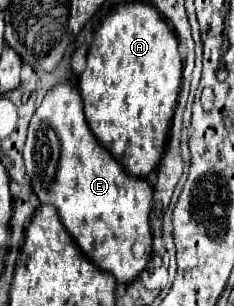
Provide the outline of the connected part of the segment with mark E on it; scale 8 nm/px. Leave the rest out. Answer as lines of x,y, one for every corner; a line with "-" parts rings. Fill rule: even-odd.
57,84
47,92
43,104
31,118
23,158
33,192
37,194
41,204
51,204
57,208
65,230
75,242
79,242
79,250
87,254
87,258
99,270
113,274
119,284
135,282
147,268
153,246
153,232
149,224
153,190
143,178
131,178
129,174
123,174
123,166
119,166
119,162
115,162
115,158
111,158
111,154
107,154
107,150
103,150
99,142
95,142
95,136
85,122
83,102
75,86

